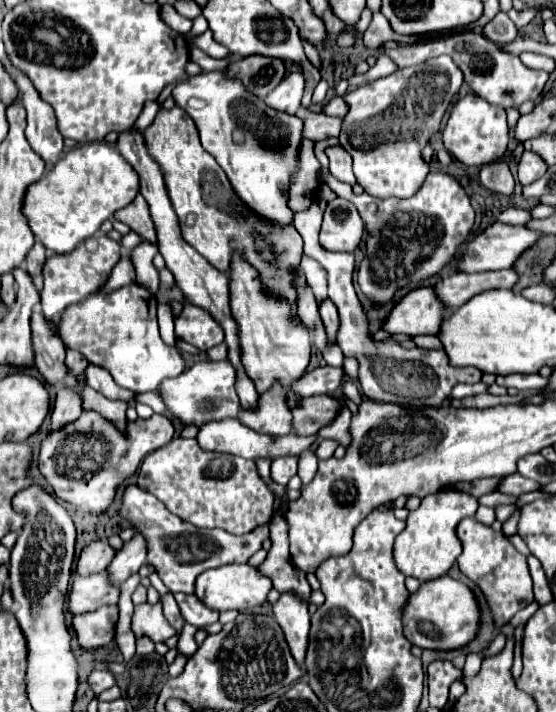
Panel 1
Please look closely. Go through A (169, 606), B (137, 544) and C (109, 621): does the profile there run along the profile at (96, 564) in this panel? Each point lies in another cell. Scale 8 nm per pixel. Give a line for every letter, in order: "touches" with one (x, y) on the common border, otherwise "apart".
A: apart
B: touches (110, 561)
C: apart

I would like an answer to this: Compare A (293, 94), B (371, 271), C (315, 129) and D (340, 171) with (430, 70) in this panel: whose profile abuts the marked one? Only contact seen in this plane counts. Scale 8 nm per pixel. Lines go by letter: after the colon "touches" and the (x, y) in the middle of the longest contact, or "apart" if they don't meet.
A: apart
B: touches (398, 197)
C: touches (340, 127)
D: touches (352, 160)

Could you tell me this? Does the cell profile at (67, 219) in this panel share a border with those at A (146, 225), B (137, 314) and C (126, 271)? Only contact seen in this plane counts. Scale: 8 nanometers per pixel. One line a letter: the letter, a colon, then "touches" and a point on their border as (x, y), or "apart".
A: touches (125, 206)
B: apart
C: apart

